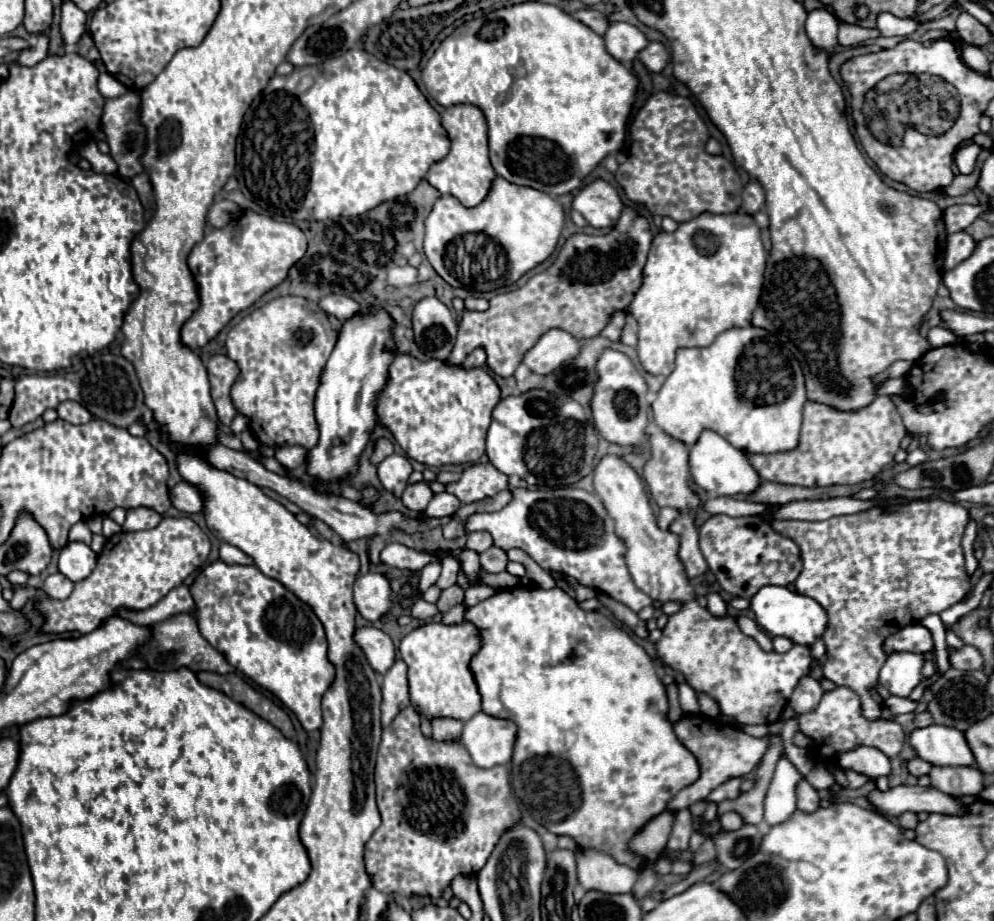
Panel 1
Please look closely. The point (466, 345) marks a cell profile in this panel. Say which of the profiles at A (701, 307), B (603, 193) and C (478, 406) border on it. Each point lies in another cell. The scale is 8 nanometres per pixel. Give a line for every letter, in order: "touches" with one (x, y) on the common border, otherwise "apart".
A: touches (641, 273)
B: touches (614, 224)
C: touches (453, 363)

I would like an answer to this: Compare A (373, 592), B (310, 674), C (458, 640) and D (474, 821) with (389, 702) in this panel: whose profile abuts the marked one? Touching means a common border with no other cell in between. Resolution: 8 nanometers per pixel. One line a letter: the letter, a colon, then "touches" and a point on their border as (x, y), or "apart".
A: apart
B: apart
C: touches (407, 677)
D: touches (396, 715)

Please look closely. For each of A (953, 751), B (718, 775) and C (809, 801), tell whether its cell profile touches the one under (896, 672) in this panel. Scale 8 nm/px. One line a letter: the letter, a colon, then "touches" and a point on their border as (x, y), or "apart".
A: apart
B: apart
C: apart

